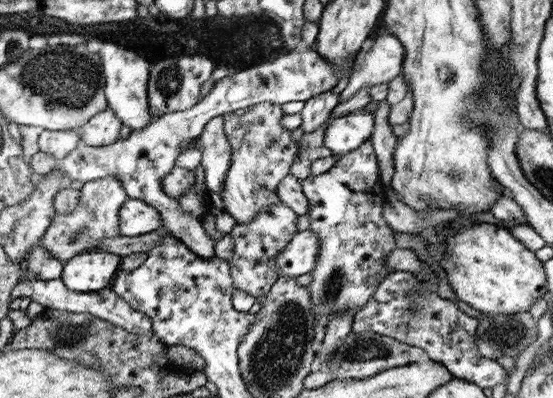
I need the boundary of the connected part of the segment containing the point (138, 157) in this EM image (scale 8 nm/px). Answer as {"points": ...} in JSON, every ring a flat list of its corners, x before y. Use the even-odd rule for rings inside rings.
{"points":[[310,50,306,52,290,52,275,60,257,64,238,72,229,73,228,76,214,82,210,92,199,103,187,111,175,111,151,121,149,125,138,131,131,131,126,139,104,147,92,147,82,143,71,151,67,157,59,161,57,169,63,172,63,177,71,181,88,183,109,176,117,177,131,199,145,200,160,212,164,226,171,236,182,240,189,249,205,259,215,258,214,239,203,229,201,217,193,217,182,209,182,205,175,197,163,192,165,175,173,169,175,161,181,153,181,148,189,144,193,138,198,138,206,124,213,118,224,113,235,112,242,108,251,108,257,104,282,104,289,101,304,101,333,89,341,77,351,78,355,74,355,61,346,60,339,65,331,65,324,60,319,52]]}

